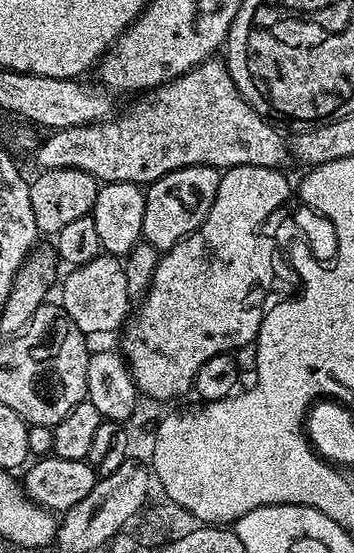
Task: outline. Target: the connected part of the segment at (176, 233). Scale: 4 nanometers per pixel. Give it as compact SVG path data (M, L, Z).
M187 166L151 183L144 195L143 241L149 242L156 250L167 252L171 246L200 229L214 204L221 177L221 171L214 166Z

